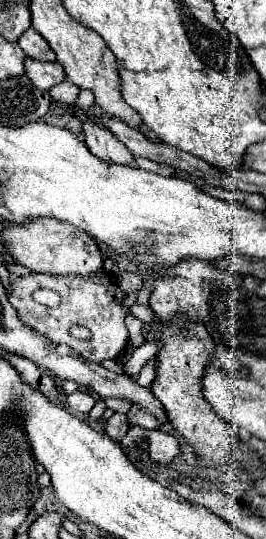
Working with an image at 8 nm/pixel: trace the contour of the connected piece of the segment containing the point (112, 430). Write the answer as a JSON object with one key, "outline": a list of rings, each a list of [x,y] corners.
{"outline":[[[114,413],[114,415],[106,421],[106,427],[104,427],[106,435],[112,437],[114,441],[122,441],[122,437],[126,435],[128,429],[130,429],[130,425],[128,425],[128,419],[126,419],[124,413]]]}

